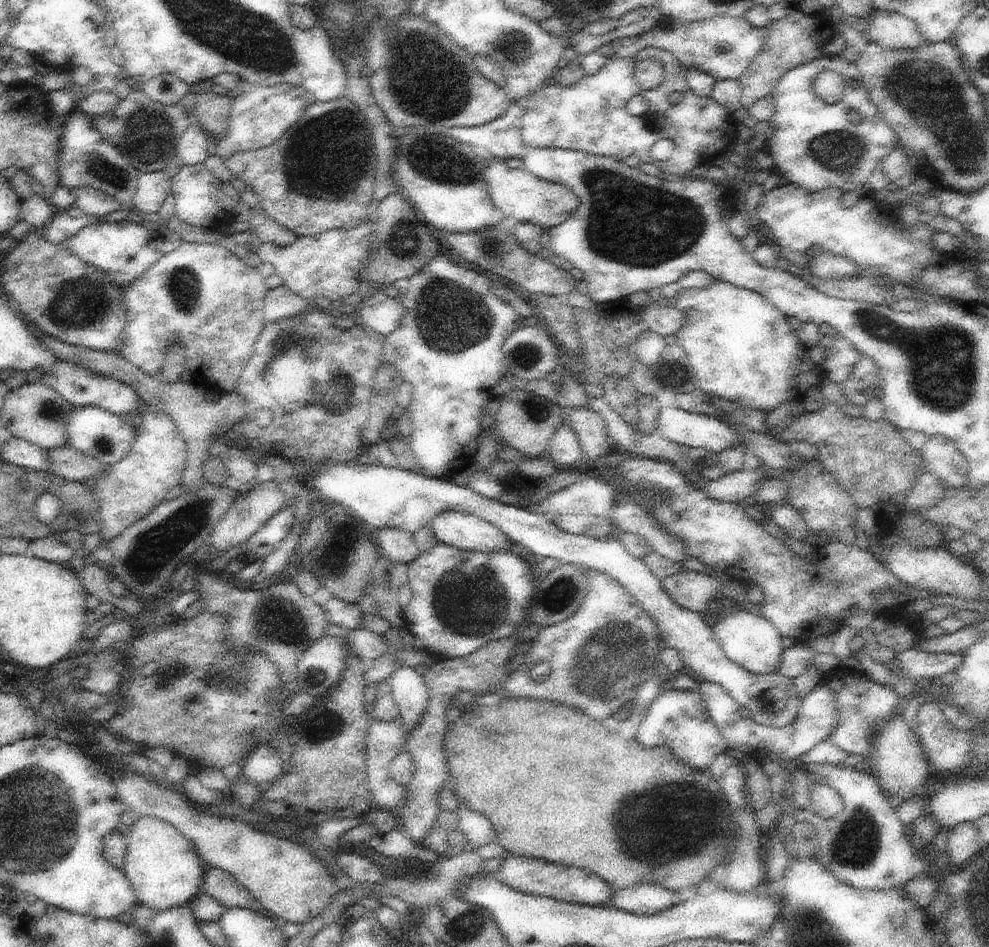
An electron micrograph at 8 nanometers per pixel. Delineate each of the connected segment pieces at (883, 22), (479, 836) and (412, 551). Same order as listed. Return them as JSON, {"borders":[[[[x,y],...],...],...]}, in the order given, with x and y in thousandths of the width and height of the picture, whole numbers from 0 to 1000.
{"borders":[[[[883,11],[877,17],[877,42],[899,53],[923,53],[935,46],[927,25],[907,13]]],[[[458,838],[458,841],[462,843],[462,849],[464,849],[464,853],[462,853],[462,857],[464,857],[464,879],[468,881],[468,885],[470,885],[478,895],[486,895],[486,893],[490,893],[490,891],[498,891],[498,889],[503,887],[503,879],[501,879],[501,874],[496,872],[496,868],[494,868],[488,860],[482,860],[482,857],[474,855],[472,849],[470,849],[462,838]]],[[[385,558],[379,562],[379,574],[393,591],[401,596],[414,598],[422,587],[426,587],[426,581],[422,579],[418,564],[401,560],[401,558]]]]}

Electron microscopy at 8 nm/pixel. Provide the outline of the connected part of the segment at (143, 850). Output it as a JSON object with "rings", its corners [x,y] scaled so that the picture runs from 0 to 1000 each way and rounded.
{"rings":[[[143,862],[126,887],[128,902],[124,921],[128,923],[128,929],[132,931],[143,957],[161,963],[183,959],[205,940],[207,912],[203,910],[197,893],[171,868],[155,862]]]}

